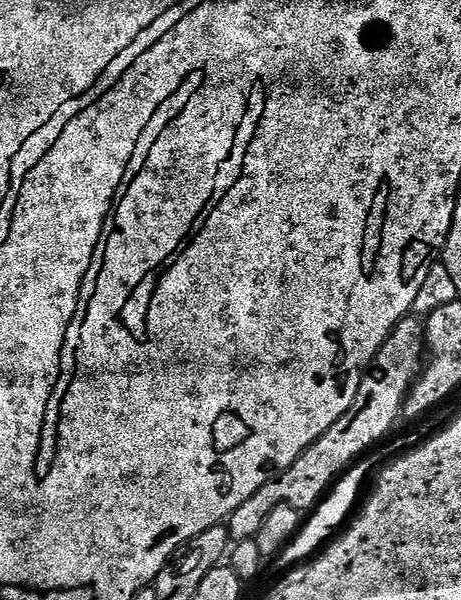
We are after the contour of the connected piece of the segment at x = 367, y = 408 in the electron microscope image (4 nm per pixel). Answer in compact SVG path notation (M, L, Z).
M410 314L399 321L387 342L383 342L372 362L371 371L361 378L359 394L355 394L351 410L347 410L347 414L343 414L343 418L339 418L339 422L335 422L327 434L320 436L287 471L278 472L272 480L255 490L255 494L251 494L239 510L229 515L227 527L234 541L257 537L259 530L263 530L267 514L281 504L290 504L298 510L316 509L338 477L348 469L345 467L352 460L359 459L368 448L375 447L396 426L397 419L402 419L405 402L423 371L423 361L427 356L427 328L415 317Z

